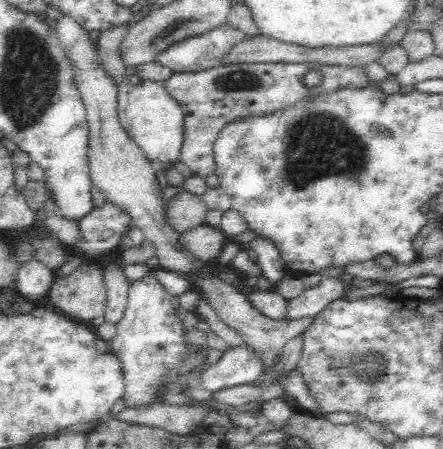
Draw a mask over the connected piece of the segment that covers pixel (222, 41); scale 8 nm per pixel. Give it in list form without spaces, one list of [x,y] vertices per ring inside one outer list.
[[[226,24],[220,25],[217,28],[214,28],[214,30],[210,30],[208,33],[186,38],[171,44],[166,50],[159,52],[156,55],[155,61],[164,64],[164,66],[170,66],[170,68],[174,68],[178,72],[204,70],[208,67],[217,66],[215,60],[226,49],[234,46],[236,42],[242,38],[246,38],[246,35],[242,34],[242,32]]]

